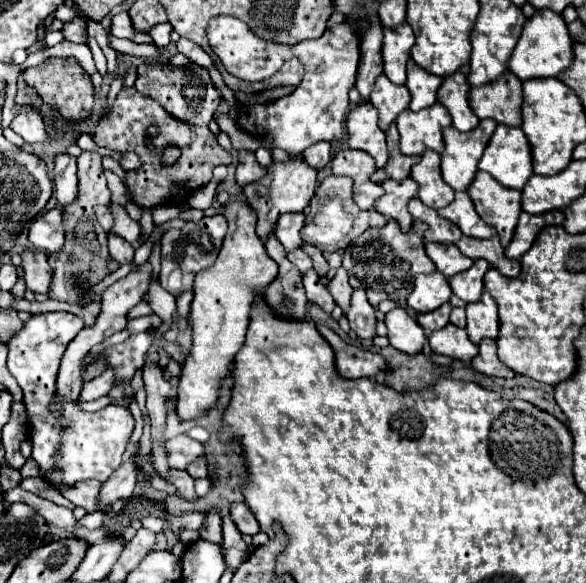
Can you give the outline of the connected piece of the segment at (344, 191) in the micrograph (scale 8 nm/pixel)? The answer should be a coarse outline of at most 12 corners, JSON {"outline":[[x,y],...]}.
{"outline":[[331,174],[315,190],[301,238],[321,252],[343,252],[367,228],[383,228],[363,212],[353,182]]}

